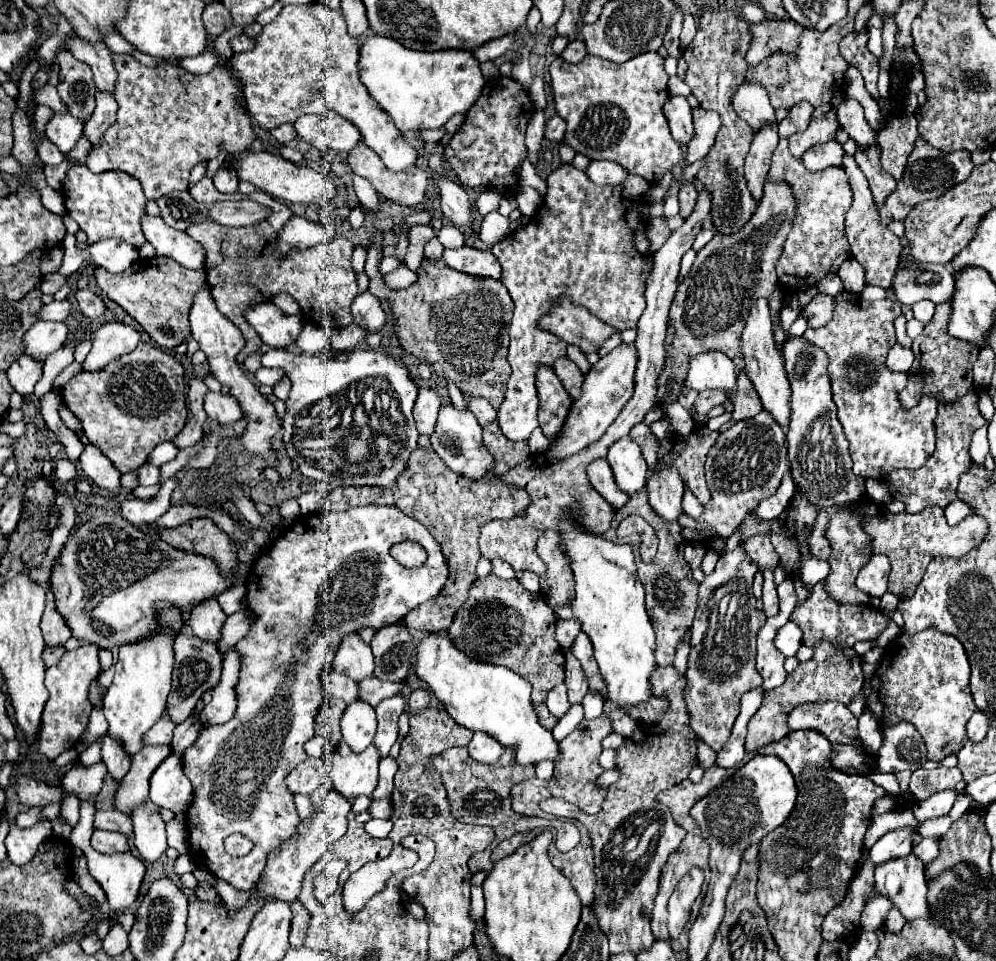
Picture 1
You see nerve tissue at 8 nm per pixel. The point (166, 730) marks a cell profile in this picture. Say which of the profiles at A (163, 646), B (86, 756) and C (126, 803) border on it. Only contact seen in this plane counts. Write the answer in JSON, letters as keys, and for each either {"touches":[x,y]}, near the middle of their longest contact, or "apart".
{"A":{"touches":[152,727]},"B":"apart","C":{"touches":[157,744]}}

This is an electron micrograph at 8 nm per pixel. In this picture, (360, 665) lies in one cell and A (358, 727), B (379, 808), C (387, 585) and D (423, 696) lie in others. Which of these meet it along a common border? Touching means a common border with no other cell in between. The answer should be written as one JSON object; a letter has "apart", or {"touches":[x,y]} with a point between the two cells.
{"A":"apart","B":"apart","C":{"touches":[340,645]},"D":"apart"}

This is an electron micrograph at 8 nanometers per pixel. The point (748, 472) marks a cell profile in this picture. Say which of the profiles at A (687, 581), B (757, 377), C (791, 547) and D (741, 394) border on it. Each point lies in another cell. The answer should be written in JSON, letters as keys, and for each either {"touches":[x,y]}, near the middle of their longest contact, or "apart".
{"A":{"touches":[682,536]},"B":{"touches":[774,418]},"C":{"touches":[744,518]},"D":{"touches":[750,417]}}

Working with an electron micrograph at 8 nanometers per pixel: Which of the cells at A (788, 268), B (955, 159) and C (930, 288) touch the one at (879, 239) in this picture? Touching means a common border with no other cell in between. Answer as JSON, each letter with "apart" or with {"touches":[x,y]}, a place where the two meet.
{"A":{"touches":[848,209]},"B":{"touches":[880,217]},"C":{"touches":[892,278]}}

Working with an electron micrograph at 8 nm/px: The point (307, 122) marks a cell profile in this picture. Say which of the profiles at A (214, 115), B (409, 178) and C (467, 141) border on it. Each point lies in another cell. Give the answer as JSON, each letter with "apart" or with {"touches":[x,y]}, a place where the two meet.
{"A":"apart","B":{"touches":[354,146]},"C":"apart"}

